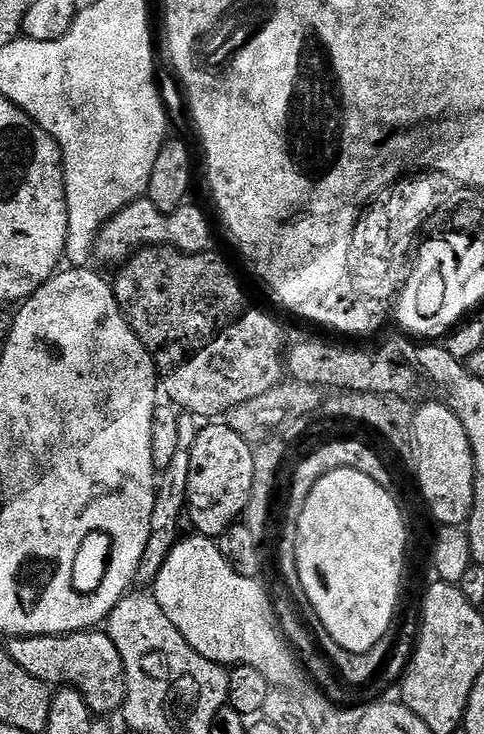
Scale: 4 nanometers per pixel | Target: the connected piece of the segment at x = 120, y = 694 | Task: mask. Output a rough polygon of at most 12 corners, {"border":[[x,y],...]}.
{"border":[[107,631],[25,636],[9,658],[89,713],[121,711],[124,662]]}

